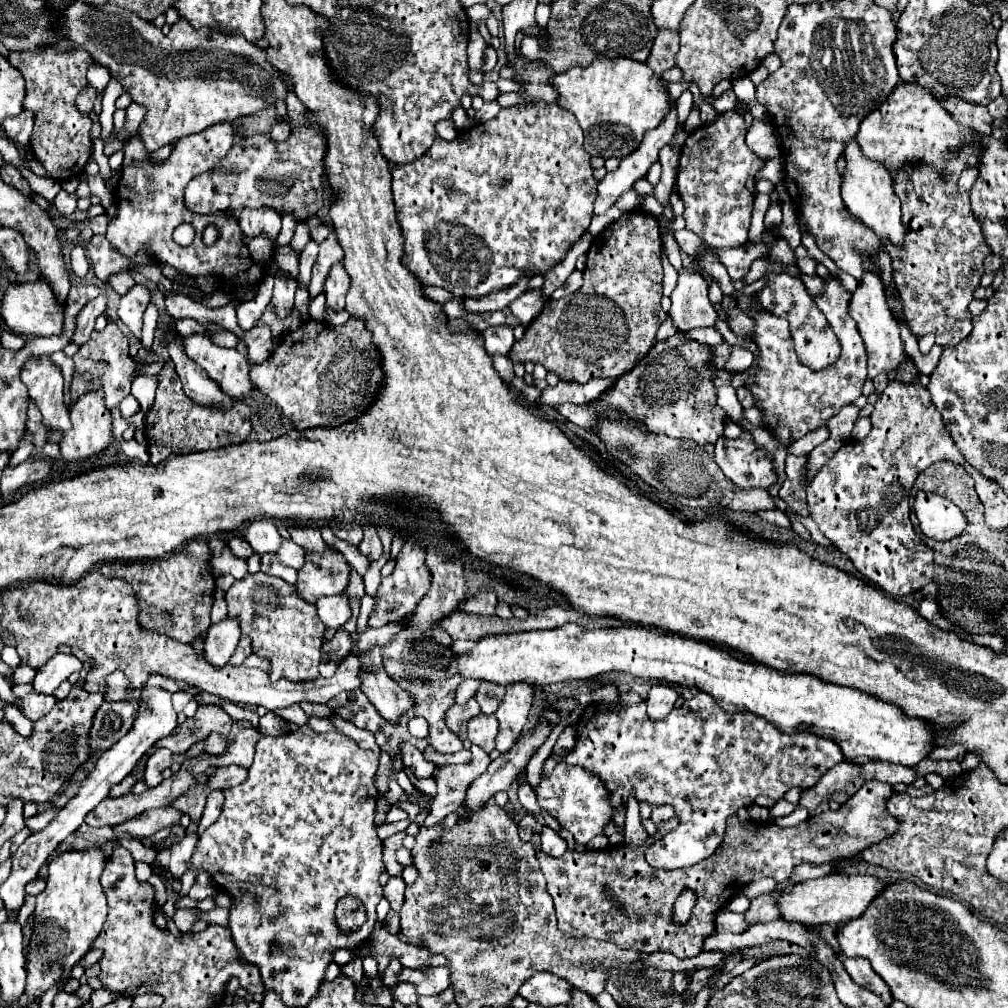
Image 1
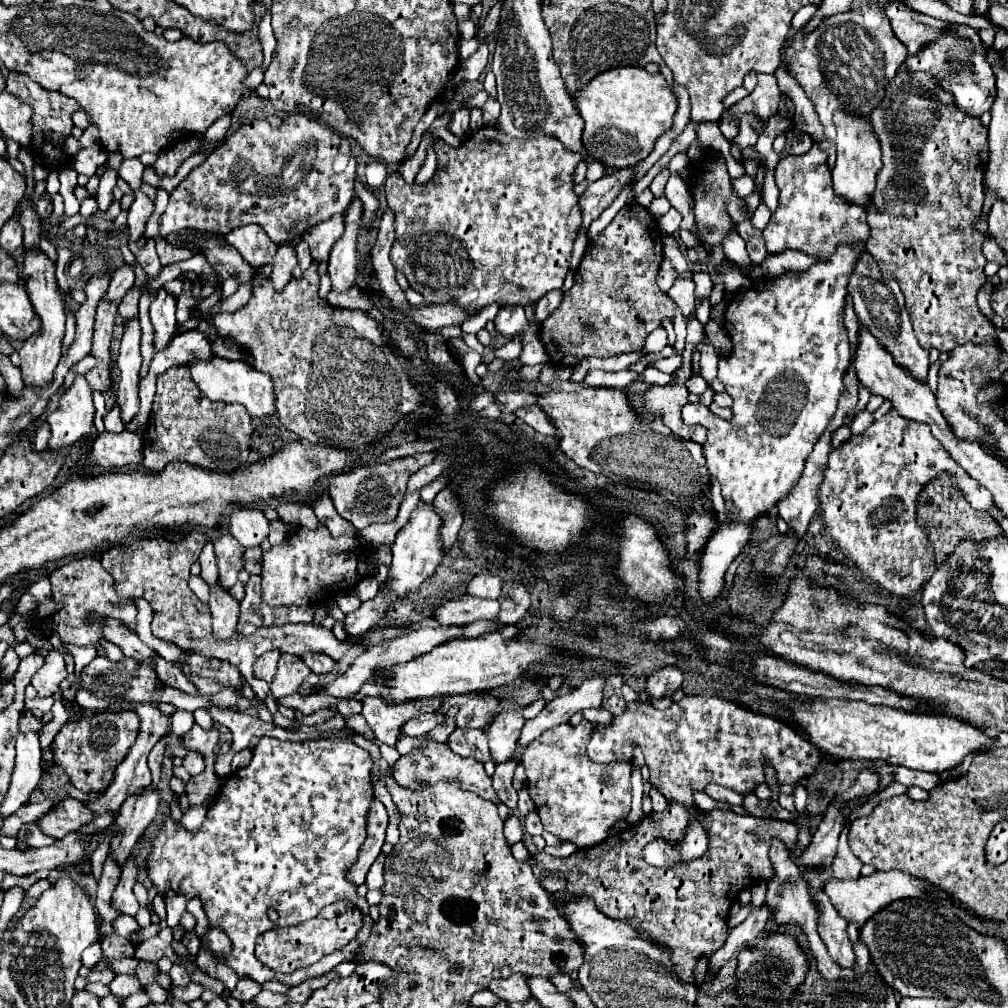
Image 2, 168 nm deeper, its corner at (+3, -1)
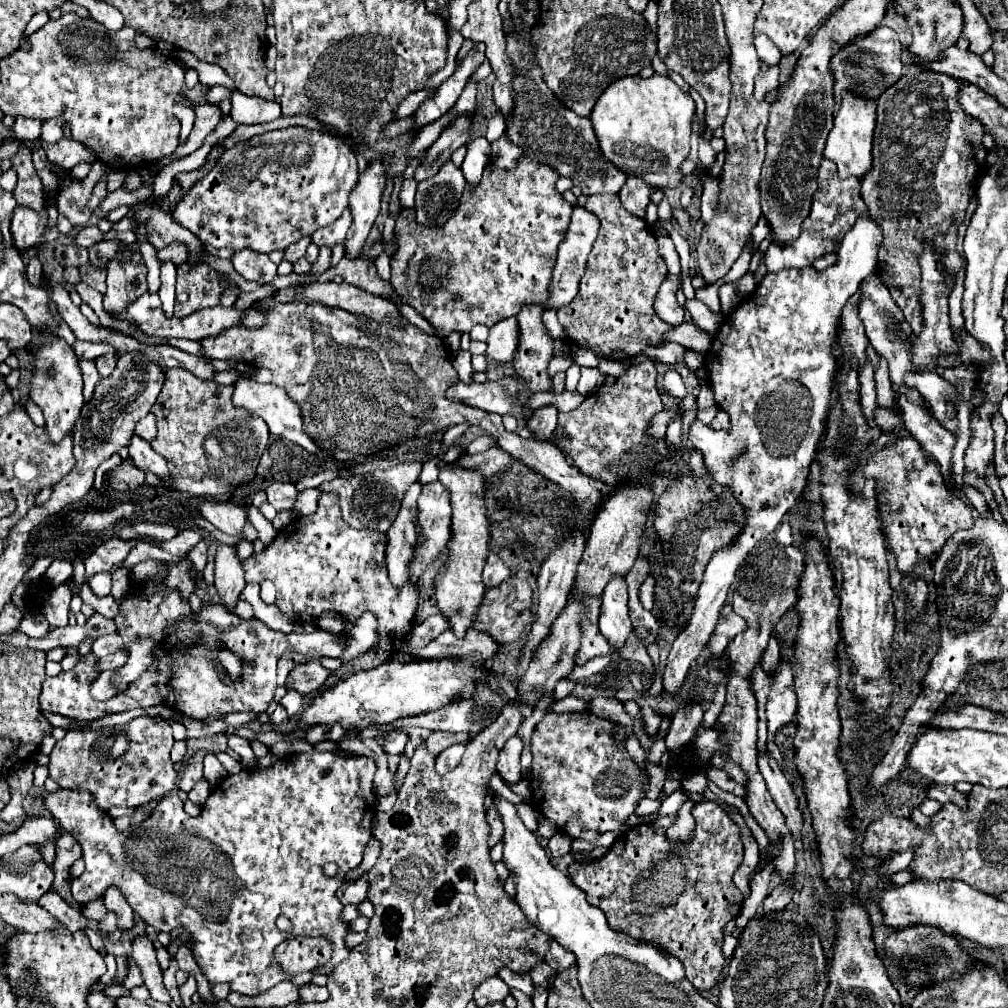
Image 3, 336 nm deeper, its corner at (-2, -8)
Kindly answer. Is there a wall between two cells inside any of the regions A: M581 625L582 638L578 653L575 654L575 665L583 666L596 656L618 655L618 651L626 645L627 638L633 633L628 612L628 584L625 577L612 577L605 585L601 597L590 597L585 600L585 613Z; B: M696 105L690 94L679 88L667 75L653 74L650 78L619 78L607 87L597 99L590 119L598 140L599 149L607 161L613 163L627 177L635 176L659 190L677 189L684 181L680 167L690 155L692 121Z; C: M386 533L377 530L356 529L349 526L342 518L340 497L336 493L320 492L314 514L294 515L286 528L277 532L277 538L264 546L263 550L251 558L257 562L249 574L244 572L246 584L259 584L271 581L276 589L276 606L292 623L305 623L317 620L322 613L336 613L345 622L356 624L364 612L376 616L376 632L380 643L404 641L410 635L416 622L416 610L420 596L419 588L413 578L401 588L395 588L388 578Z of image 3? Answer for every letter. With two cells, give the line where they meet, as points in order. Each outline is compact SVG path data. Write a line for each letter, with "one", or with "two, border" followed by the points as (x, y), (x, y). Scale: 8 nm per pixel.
A: two, border (601, 597), (597, 622), (599, 632), (610, 645), (611, 653)
B: one
C: one

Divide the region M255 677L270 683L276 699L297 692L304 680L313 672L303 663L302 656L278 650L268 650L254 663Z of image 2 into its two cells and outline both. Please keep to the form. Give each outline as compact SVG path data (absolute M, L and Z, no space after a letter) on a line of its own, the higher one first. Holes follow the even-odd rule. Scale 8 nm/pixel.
M278 650L265 651L265 653L255 661L253 675L271 683L272 678L274 678L274 675L276 674L278 658L280 655L281 652Z
M281 652L276 674L270 683L272 695L281 699L297 692L312 672L306 663L303 663L302 656Z

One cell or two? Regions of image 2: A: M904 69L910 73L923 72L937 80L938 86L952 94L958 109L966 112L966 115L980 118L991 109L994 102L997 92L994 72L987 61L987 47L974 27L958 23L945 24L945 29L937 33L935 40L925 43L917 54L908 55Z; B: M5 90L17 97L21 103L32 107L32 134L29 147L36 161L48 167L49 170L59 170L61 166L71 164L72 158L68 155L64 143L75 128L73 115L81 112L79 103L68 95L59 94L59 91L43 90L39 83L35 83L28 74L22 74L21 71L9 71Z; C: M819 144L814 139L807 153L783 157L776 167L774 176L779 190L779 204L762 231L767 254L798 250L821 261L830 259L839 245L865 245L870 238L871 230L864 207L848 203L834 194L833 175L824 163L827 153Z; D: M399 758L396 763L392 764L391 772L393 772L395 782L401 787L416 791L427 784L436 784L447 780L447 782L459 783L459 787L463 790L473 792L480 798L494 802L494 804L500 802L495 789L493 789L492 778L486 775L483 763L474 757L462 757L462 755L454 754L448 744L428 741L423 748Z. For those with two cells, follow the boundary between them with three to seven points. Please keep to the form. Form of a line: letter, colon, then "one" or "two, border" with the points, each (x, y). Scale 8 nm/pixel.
A: one
B: one
C: one
D: one

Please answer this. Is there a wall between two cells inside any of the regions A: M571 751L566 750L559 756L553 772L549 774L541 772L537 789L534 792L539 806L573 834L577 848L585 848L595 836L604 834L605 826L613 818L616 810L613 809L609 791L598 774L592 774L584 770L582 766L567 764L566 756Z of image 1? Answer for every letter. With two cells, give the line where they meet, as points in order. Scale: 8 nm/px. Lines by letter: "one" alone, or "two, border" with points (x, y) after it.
A: one

